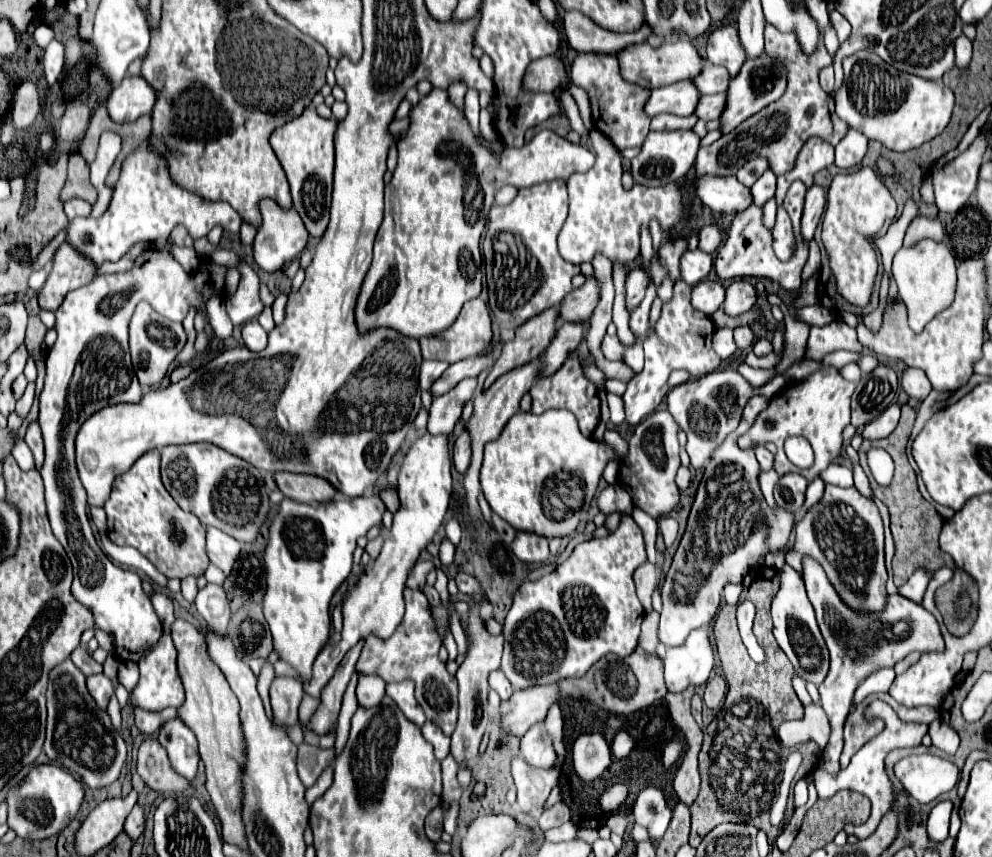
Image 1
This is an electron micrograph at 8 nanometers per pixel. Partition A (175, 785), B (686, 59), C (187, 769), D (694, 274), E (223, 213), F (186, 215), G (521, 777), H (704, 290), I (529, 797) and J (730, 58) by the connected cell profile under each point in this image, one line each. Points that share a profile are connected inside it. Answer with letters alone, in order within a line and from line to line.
A
B
C
D
E F
G I
H
J

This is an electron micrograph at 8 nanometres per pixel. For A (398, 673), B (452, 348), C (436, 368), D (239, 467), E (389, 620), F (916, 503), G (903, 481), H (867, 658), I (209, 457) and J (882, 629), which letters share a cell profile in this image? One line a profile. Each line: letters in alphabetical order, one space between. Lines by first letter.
A
B
C
D I
E
F G
H J

